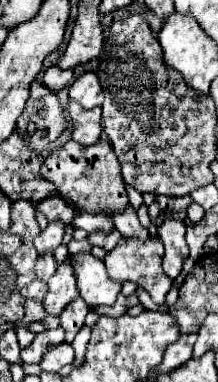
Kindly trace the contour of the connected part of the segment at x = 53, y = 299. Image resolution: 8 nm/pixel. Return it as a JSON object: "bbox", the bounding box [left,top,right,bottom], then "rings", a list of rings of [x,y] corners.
{"bbox":[43,257,77,315],"rings":[[[71,257],[59,263],[55,275],[47,281],[49,291],[43,299],[43,305],[49,315],[59,315],[63,307],[77,297],[77,281],[73,281],[73,265],[69,265],[69,261]]]}

